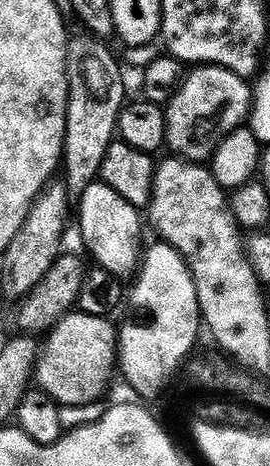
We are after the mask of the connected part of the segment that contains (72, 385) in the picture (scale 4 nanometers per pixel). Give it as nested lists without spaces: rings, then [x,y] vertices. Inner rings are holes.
[[[68,313],[62,316],[44,336],[35,362],[35,383],[42,387],[51,398],[65,407],[81,407],[93,403],[105,391],[113,371],[115,375],[115,343],[112,332],[108,331],[105,320],[97,313]]]

